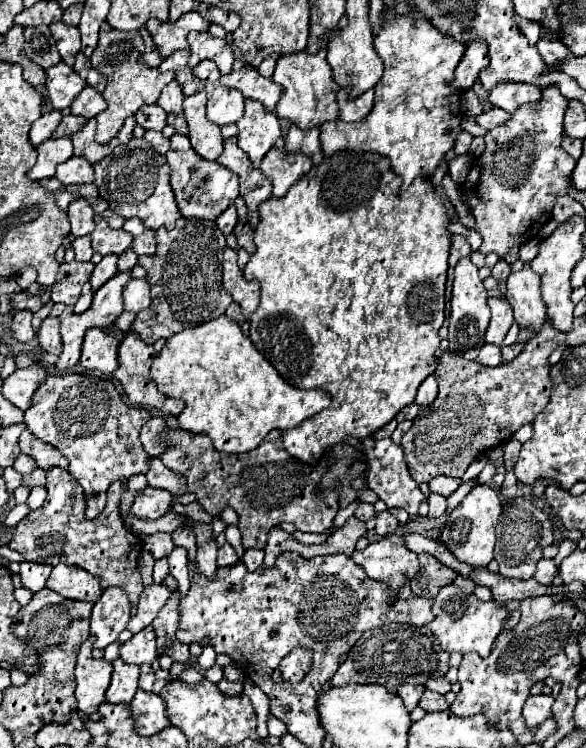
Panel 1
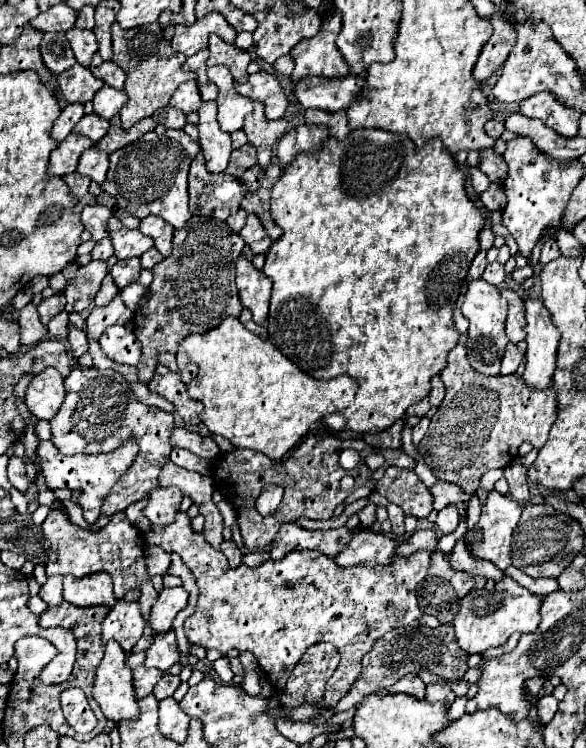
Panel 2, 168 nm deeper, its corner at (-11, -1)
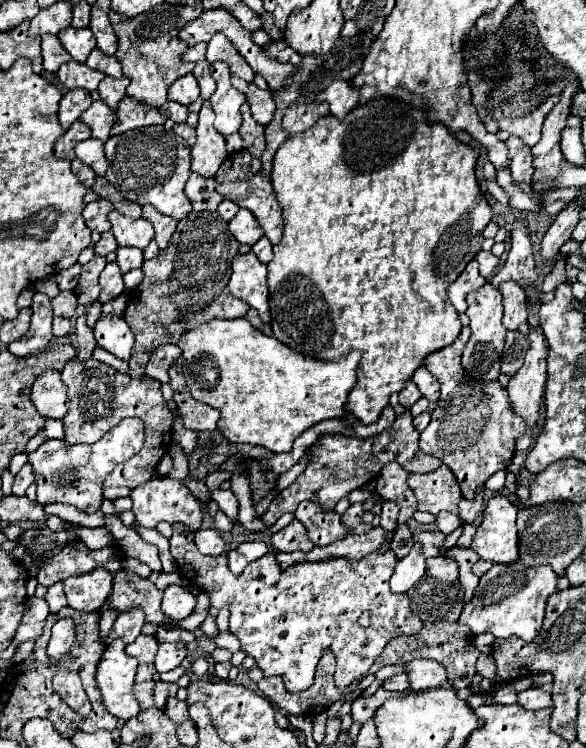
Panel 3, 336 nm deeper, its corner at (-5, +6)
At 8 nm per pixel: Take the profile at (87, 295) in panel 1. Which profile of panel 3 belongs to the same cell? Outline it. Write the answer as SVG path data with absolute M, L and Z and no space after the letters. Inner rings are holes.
M109 262L105 266L105 270L101 272L99 286L101 286L99 302L103 302L103 304L107 300L111 300L111 298L117 298L125 290L125 284L123 284L123 278L121 278L121 272L119 272L119 266L115 262Z

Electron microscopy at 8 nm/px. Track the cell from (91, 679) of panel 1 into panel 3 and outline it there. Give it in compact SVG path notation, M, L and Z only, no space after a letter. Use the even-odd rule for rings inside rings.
M113 640L97 664L95 680L107 712L121 720L129 720L139 714L139 704L133 696L135 672L137 660L125 654L125 644L121 640Z

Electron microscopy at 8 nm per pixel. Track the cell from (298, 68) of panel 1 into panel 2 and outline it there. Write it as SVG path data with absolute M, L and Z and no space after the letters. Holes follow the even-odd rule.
M333 11L323 17L321 29L315 37L299 41L291 55L295 59L293 81L307 75L319 77L345 77L349 75L349 65L335 45L335 37L341 31L341 13Z

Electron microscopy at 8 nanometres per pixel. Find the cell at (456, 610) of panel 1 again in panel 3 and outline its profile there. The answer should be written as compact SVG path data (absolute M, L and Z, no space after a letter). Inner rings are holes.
M521 562L493 564L493 568L485 576L481 576L473 598L463 606L459 624L465 624L473 636L489 632L495 638L519 636L521 640L531 642L541 628L545 600L555 590L557 574L549 566L527 568Z

